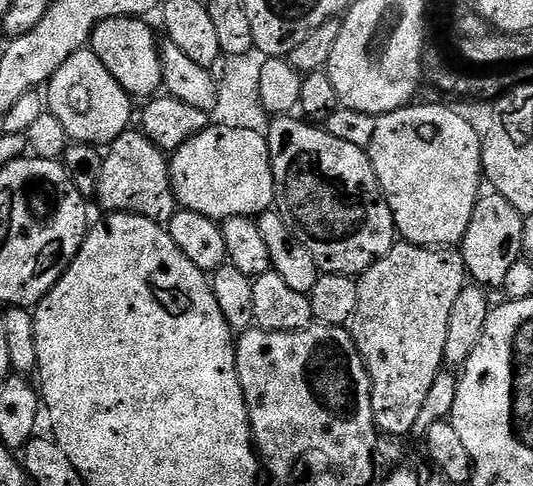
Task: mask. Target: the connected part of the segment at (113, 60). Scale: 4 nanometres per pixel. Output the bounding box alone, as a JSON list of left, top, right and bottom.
[88,17,162,97]

